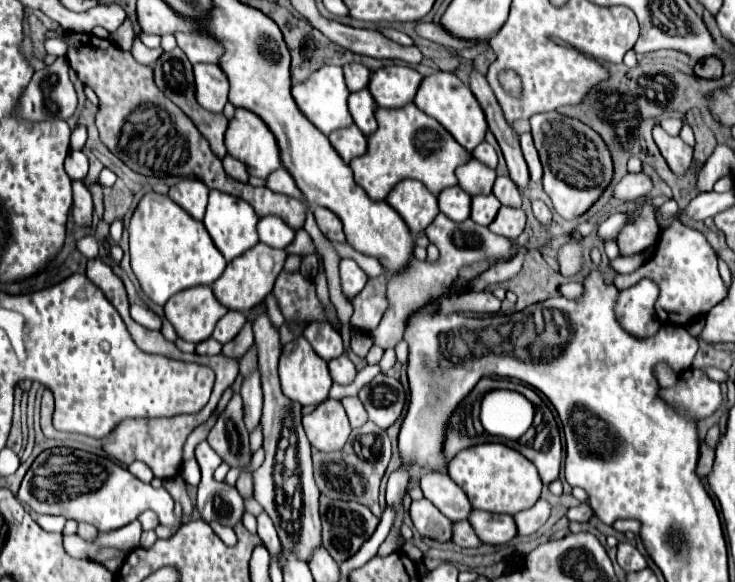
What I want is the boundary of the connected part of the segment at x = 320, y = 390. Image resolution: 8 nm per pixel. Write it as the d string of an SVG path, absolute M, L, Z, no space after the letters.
M296 337L294 341L286 343L280 355L280 383L282 383L282 393L300 403L300 405L320 405L328 399L330 387L332 387L332 377L326 367L326 361L316 355L316 351L310 347L310 343L304 337Z

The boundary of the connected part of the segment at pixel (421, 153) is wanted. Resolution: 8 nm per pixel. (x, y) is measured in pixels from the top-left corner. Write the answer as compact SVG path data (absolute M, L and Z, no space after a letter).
M414 103L402 109L376 109L378 129L368 137L368 151L362 157L352 159L350 167L354 171L354 181L372 197L386 199L396 183L402 179L418 179L426 183L432 195L442 189L456 185L454 169L464 165L472 155L432 117L422 113Z

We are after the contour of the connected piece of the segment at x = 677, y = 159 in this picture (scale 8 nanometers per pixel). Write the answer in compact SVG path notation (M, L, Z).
M656 125L656 145L676 175L686 173L686 169L690 167L690 161L693 160L694 149L690 145L686 145L680 137L668 135L658 125Z

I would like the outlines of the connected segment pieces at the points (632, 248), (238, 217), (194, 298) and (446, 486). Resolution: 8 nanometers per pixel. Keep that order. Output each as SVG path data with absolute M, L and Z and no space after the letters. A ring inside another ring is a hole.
M644 205L636 213L640 215L640 219L629 221L617 238L621 256L642 252L657 242L660 229L656 219L652 217L652 205Z
M216 189L210 191L210 199L208 199L206 215L204 215L204 225L206 225L214 245L218 247L218 251L224 255L226 261L236 259L238 255L242 255L244 251L252 249L258 243L258 233L256 233L258 219L260 217L252 209L252 205L246 203L244 199L222 193L222 191L216 191Z
M208 285L184 289L164 305L166 319L174 325L178 337L192 343L206 341L226 311Z
M430 471L420 479L424 497L432 501L450 521L466 521L472 505L466 493L450 479L448 473Z

